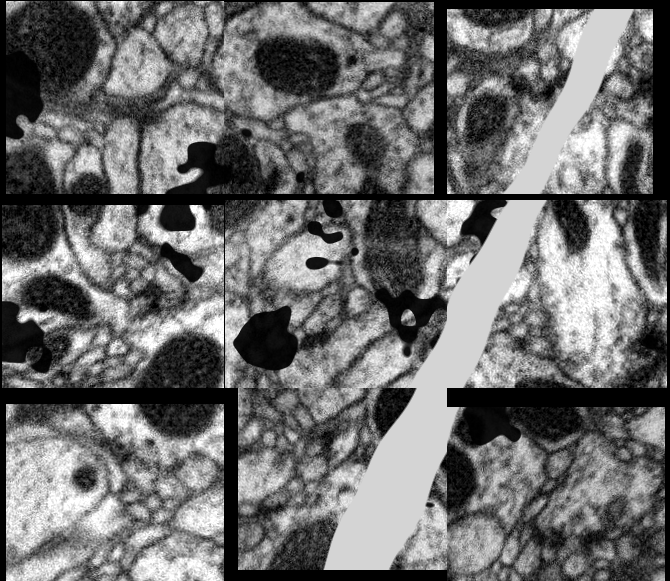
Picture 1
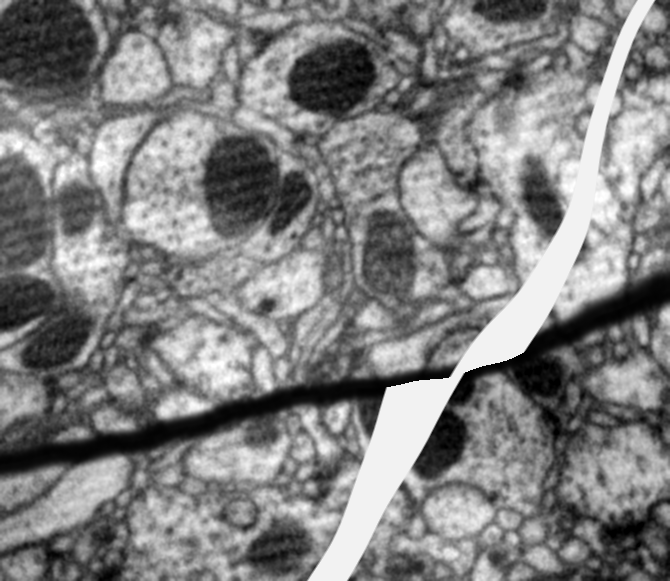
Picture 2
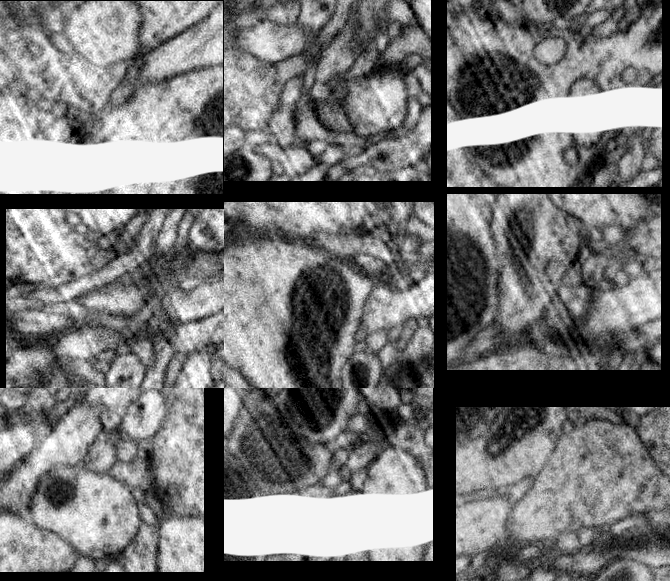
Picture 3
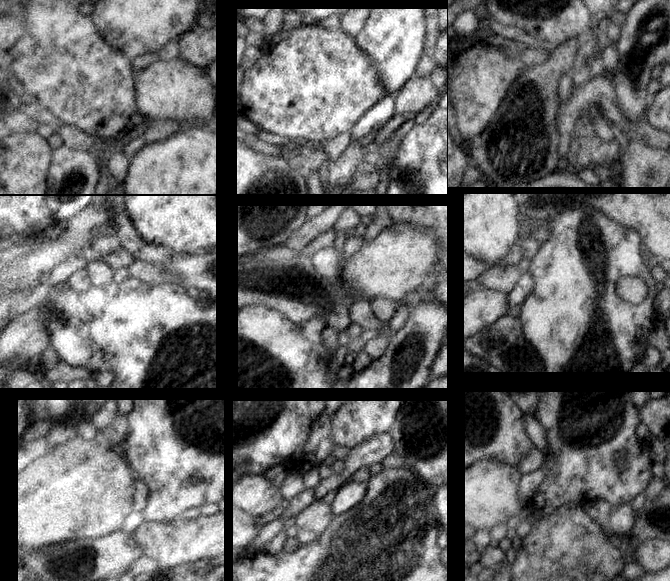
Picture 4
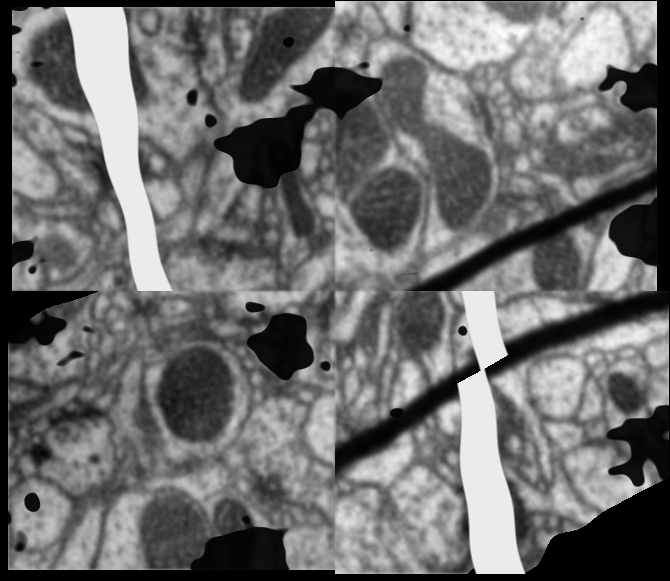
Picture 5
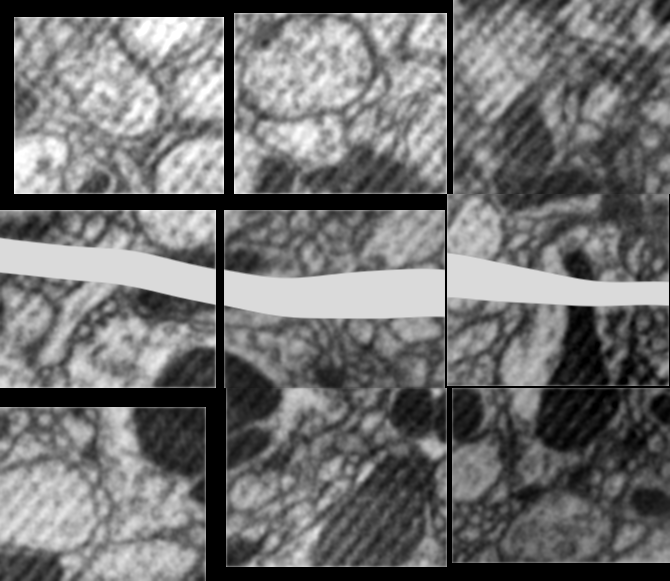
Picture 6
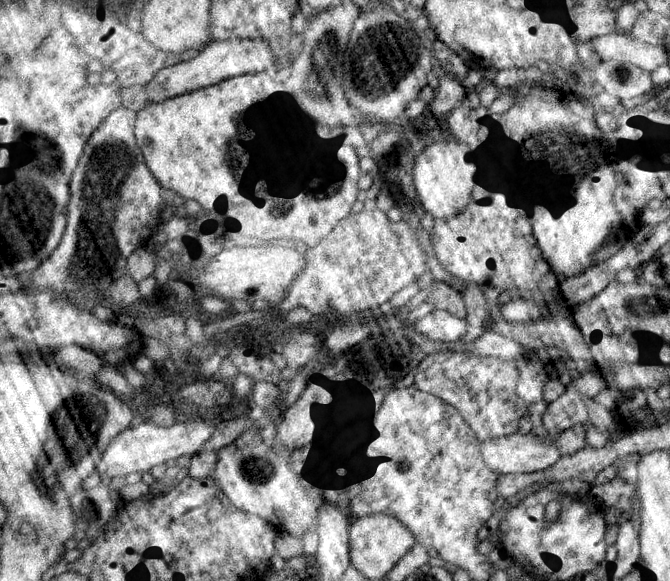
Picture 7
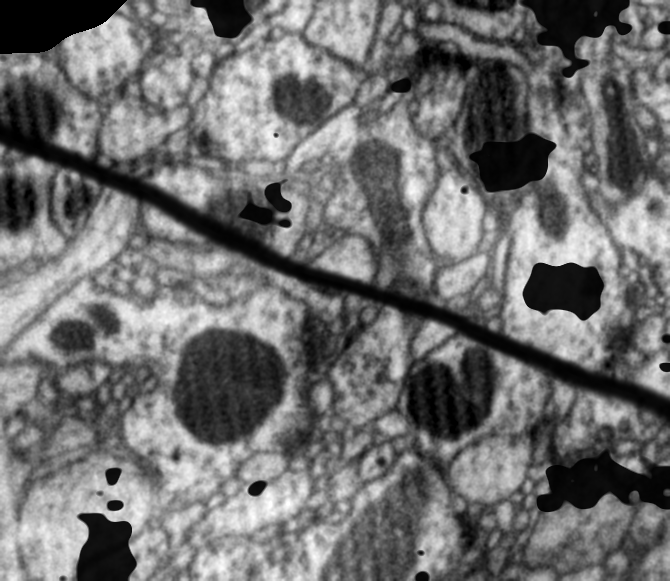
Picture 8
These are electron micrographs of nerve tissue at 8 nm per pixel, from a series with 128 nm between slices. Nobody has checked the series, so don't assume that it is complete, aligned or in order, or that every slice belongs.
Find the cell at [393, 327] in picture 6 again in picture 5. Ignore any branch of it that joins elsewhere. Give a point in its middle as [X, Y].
[165, 195]

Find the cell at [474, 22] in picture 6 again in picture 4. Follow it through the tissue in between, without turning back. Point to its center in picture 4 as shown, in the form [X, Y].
[487, 76]

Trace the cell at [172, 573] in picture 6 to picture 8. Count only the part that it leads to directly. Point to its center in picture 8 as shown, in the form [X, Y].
[279, 502]

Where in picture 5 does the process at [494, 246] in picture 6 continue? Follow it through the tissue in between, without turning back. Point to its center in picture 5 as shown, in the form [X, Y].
[334, 429]

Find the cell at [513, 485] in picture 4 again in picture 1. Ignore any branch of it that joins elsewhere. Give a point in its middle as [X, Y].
[471, 546]

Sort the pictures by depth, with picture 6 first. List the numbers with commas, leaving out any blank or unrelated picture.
6, 4, 8, 1, 2, 5, 7, 3

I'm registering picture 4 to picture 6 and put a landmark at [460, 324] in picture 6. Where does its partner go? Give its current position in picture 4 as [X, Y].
[482, 287]

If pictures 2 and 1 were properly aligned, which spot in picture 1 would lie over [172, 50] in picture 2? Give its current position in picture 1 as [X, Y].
[163, 36]

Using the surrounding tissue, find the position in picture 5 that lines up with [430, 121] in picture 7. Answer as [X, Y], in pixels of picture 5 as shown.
[268, 399]

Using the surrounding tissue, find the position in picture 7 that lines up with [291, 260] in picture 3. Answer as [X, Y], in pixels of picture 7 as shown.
[54, 382]

